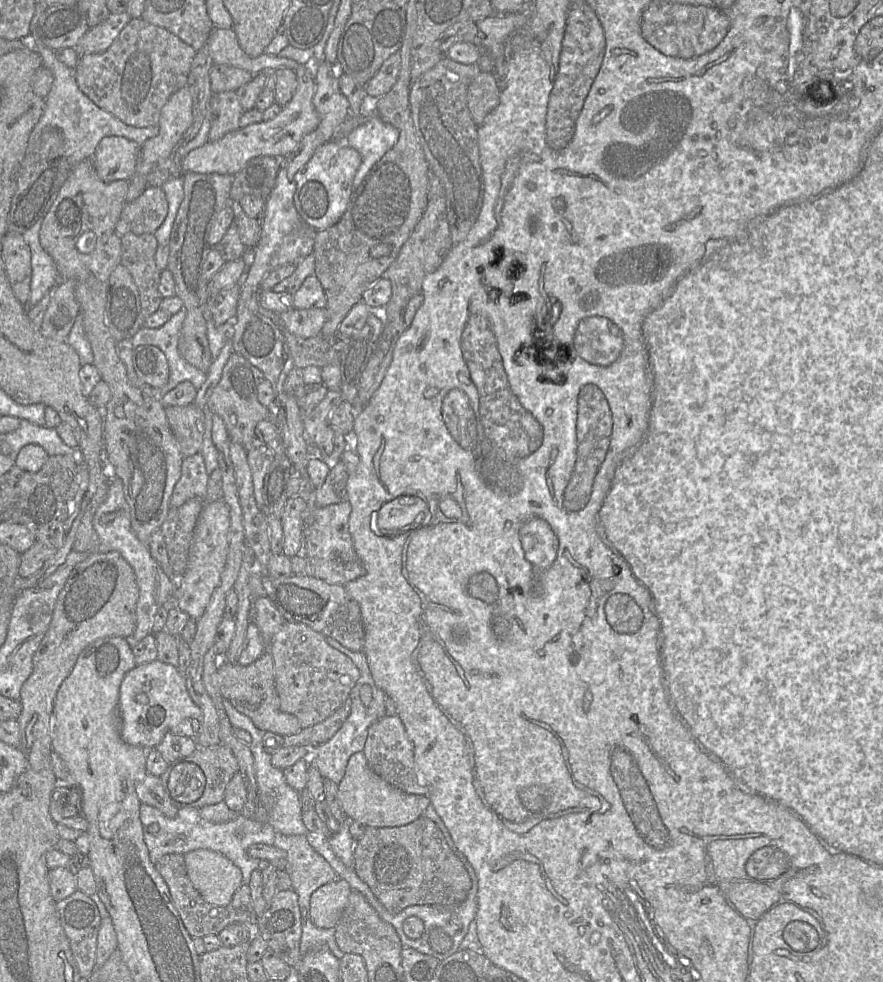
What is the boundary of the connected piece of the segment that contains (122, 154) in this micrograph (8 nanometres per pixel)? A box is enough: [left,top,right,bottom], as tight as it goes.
[92,136,142,182]

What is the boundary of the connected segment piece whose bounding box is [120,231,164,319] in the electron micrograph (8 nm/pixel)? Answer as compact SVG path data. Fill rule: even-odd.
M132 231L120 240L121 264L127 268L138 288L141 312L147 319L160 309L164 299L159 291L161 271L155 261L158 241L154 234L137 235Z

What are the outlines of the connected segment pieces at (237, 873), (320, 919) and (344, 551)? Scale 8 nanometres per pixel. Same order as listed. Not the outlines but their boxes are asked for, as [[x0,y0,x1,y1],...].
[[184,849,243,905],[309,879,352,929],[302,501,365,585]]

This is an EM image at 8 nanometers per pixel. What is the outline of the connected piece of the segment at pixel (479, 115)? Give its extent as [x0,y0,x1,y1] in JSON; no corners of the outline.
[467,72,500,126]

